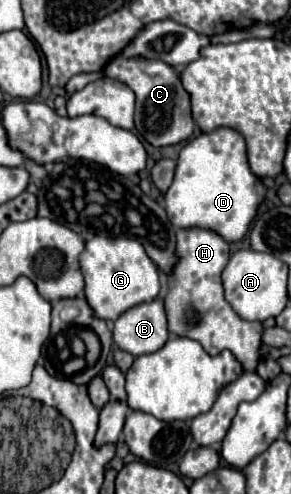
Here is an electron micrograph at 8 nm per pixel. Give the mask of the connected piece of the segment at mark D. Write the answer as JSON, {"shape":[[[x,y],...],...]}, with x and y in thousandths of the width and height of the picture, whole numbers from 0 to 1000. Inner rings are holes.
{"shape":[[[739,259],[622,300],[601,364],[567,393],[567,425],[601,457],[718,462],[780,490],[814,490],[849,474],[911,389],[911,372],[856,340],[842,279],[814,263]]]}

